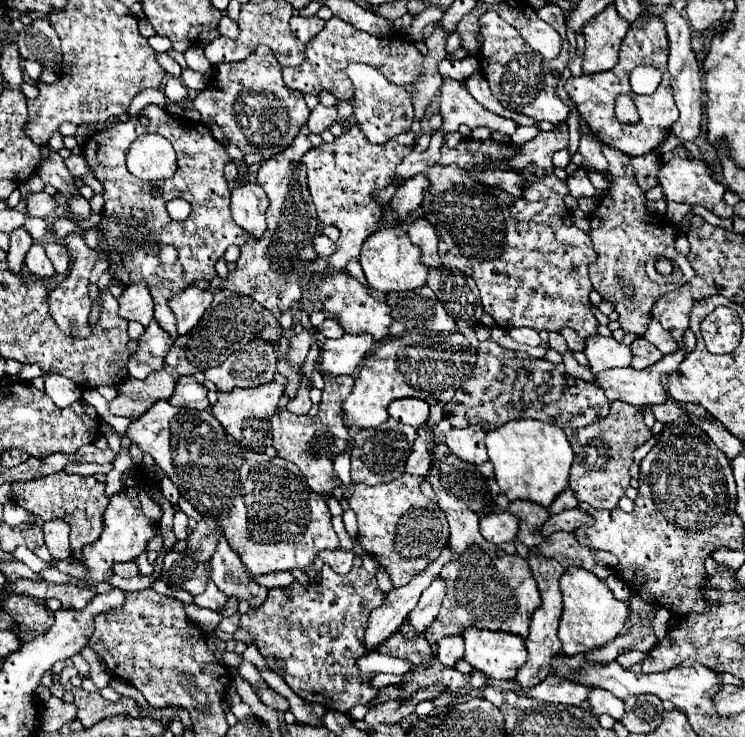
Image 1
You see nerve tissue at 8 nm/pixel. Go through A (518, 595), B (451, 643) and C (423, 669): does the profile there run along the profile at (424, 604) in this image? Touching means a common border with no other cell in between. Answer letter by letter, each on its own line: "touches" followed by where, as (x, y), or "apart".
A: touches (441, 603)
B: apart
C: touches (409, 636)

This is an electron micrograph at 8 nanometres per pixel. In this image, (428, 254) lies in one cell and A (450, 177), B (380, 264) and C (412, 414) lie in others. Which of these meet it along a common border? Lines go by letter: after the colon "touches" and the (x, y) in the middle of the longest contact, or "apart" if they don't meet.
A: touches (436, 235)
B: touches (417, 246)
C: apart

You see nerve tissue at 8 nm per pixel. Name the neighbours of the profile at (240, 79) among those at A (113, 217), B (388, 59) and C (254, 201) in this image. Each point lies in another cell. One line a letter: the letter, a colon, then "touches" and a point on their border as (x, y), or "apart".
A: touches (202, 122)
B: touches (286, 86)
C: apart

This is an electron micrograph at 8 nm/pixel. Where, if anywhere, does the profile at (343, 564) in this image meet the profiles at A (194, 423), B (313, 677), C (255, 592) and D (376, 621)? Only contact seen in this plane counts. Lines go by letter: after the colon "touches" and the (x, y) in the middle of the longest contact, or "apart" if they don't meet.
A: touches (328, 549)
B: touches (337, 572)
C: apart
D: apart

